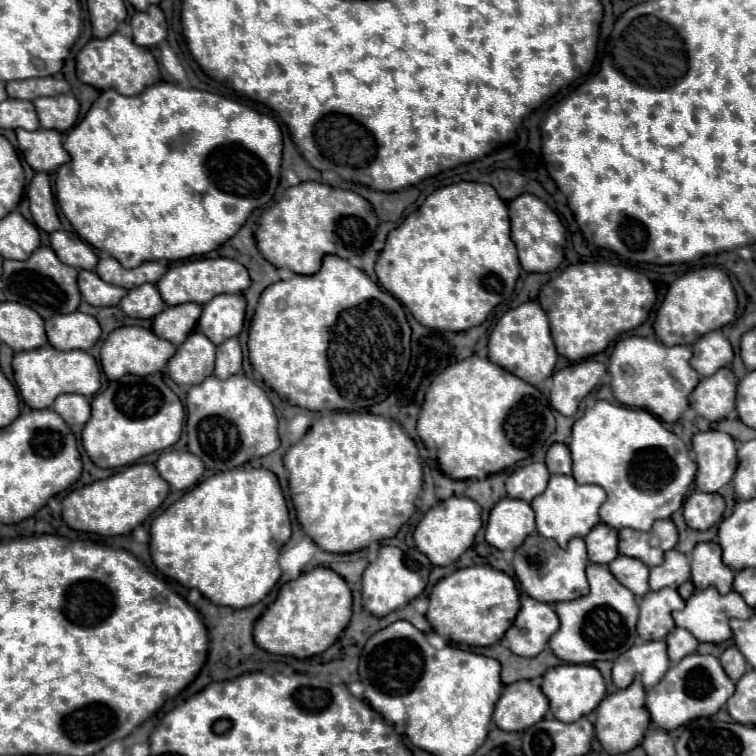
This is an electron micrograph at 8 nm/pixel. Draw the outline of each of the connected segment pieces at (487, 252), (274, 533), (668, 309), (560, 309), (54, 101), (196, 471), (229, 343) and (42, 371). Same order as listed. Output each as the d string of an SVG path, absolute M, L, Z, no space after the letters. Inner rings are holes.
M458 182L432 192L414 214L388 234L386 246L376 260L376 276L386 292L396 296L420 324L452 332L480 326L514 292L518 274L520 262L516 244L510 238L508 206L490 184L478 182Z
M240 466L214 474L196 484L178 502L168 506L158 518L152 520L150 536L152 560L164 576L174 578L184 588L200 590L214 604L246 608L268 596L280 580L282 570L278 566L278 556L280 548L292 536L292 524L276 474L264 468Z
M700 268L674 280L658 308L654 332L662 344L694 344L700 336L734 322L738 300L728 274L720 268Z
M580 262L566 266L556 278L542 286L538 304L550 320L550 332L558 354L568 360L582 360L608 348L620 334L642 326L656 302L652 282L626 266L608 262Z
M60 94L60 96L52 96L52 98L36 98L34 106L36 106L42 128L54 128L54 130L66 132L78 120L80 104L78 104L74 94Z
M182 450L162 452L156 460L156 468L160 476L178 490L192 488L204 474L204 462L198 456L192 456L192 452Z
M238 338L226 340L216 348L216 370L214 376L226 380L228 376L242 372L242 348Z
M44 346L28 352L16 352L12 368L18 390L30 408L50 408L60 394L94 396L100 390L100 368L94 356L84 350L62 352L52 346Z

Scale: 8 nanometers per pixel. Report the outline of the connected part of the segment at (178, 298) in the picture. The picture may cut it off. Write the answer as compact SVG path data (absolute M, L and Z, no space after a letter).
M202 258L202 260L188 260L168 268L168 272L158 280L158 292L168 306L196 302L206 304L218 294L238 294L250 286L248 270L230 258Z

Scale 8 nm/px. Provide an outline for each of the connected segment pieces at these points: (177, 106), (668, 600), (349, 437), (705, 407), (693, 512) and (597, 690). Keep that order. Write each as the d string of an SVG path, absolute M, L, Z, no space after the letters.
M158 82L154 86L148 86L138 96L122 96L116 90L102 92L98 100L92 104L92 108L88 110L88 114L84 116L84 120L66 134L64 148L72 160L70 160L70 170L68 166L60 166L56 172L58 204L82 240L86 240L94 248L106 250L124 268L136 268L144 260L186 260L190 256L202 256L202 254L216 250L242 228L242 224L248 220L252 210L272 200L276 186L280 182L282 132L274 118L260 114L230 98L204 92L204 90L196 90L196 88L180 88L178 84L172 84L172 82Z
M674 588L648 592L640 604L640 618L636 626L640 638L664 640L664 636L668 636L668 632L674 628L672 612L682 608L684 608L684 600Z
M332 412L318 418L310 432L286 452L284 466L290 474L290 498L302 530L322 550L334 554L356 552L372 542L392 538L414 514L414 502L424 484L422 464L414 440L398 422L370 412Z
M730 368L702 378L702 382L690 394L690 406L706 420L718 422L736 406L736 376Z
M692 492L684 504L684 520L694 530L708 530L718 524L724 514L724 498L720 494Z
M560 664L544 674L542 692L550 700L552 714L562 722L572 722L590 714L598 706L606 694L606 684L600 670L592 664Z

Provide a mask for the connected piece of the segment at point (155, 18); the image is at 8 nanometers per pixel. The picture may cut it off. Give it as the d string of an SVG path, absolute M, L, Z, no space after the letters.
M152 6L146 12L136 12L130 20L134 30L134 42L138 46L150 48L166 38L166 18L160 6Z

